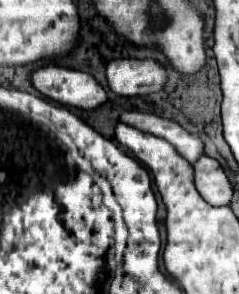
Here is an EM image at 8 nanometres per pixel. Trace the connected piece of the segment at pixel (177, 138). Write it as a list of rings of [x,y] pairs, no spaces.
[[[121,112],[121,122],[135,126],[143,132],[149,132],[153,136],[165,138],[185,160],[195,162],[203,154],[203,144],[197,136],[189,134],[185,128],[181,128],[173,120],[165,120],[155,114],[143,114],[143,112]]]

